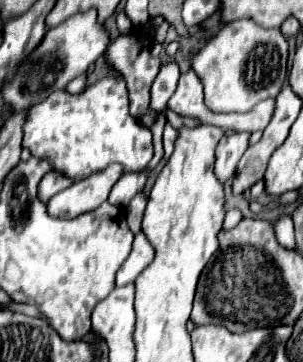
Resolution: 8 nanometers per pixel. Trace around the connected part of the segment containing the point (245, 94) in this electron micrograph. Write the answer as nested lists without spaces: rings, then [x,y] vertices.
[[[247,18],[225,24],[197,54],[189,56],[189,66],[203,84],[205,106],[211,112],[249,112],[257,102],[265,98],[275,98],[287,78],[287,48],[287,40],[281,30],[267,30]]]

